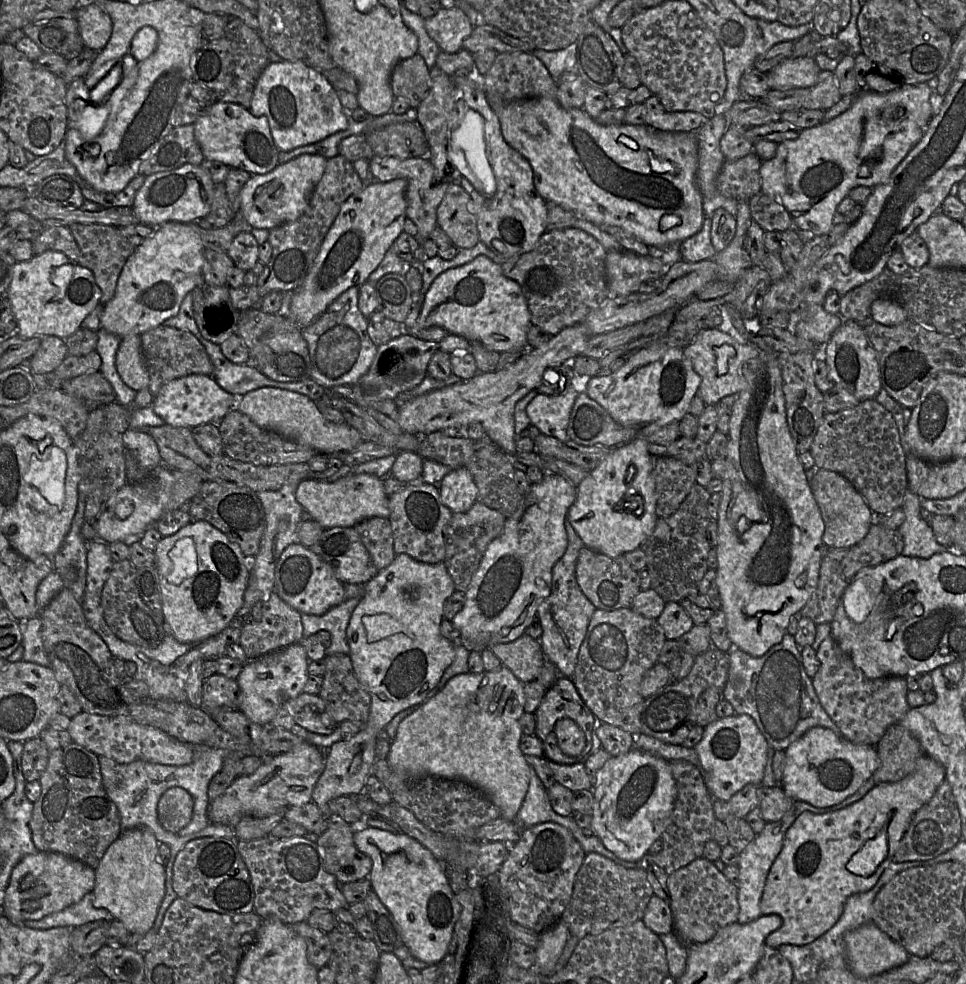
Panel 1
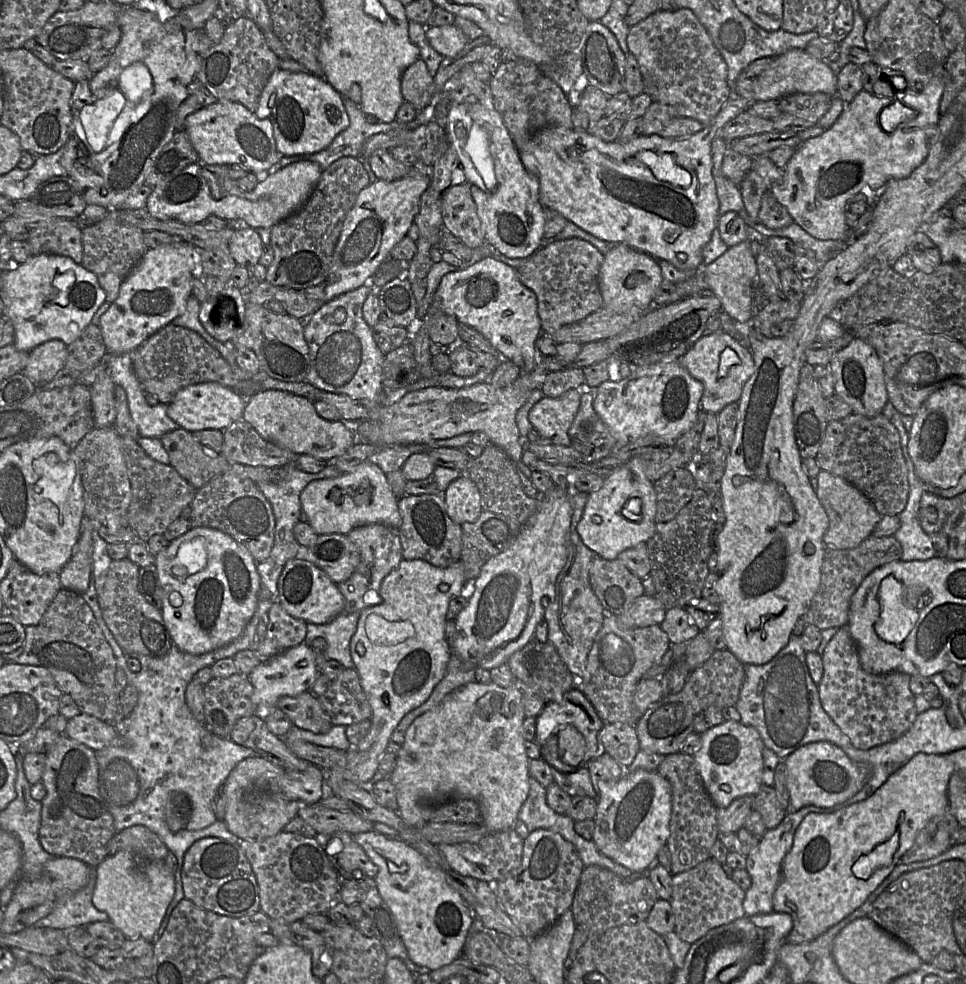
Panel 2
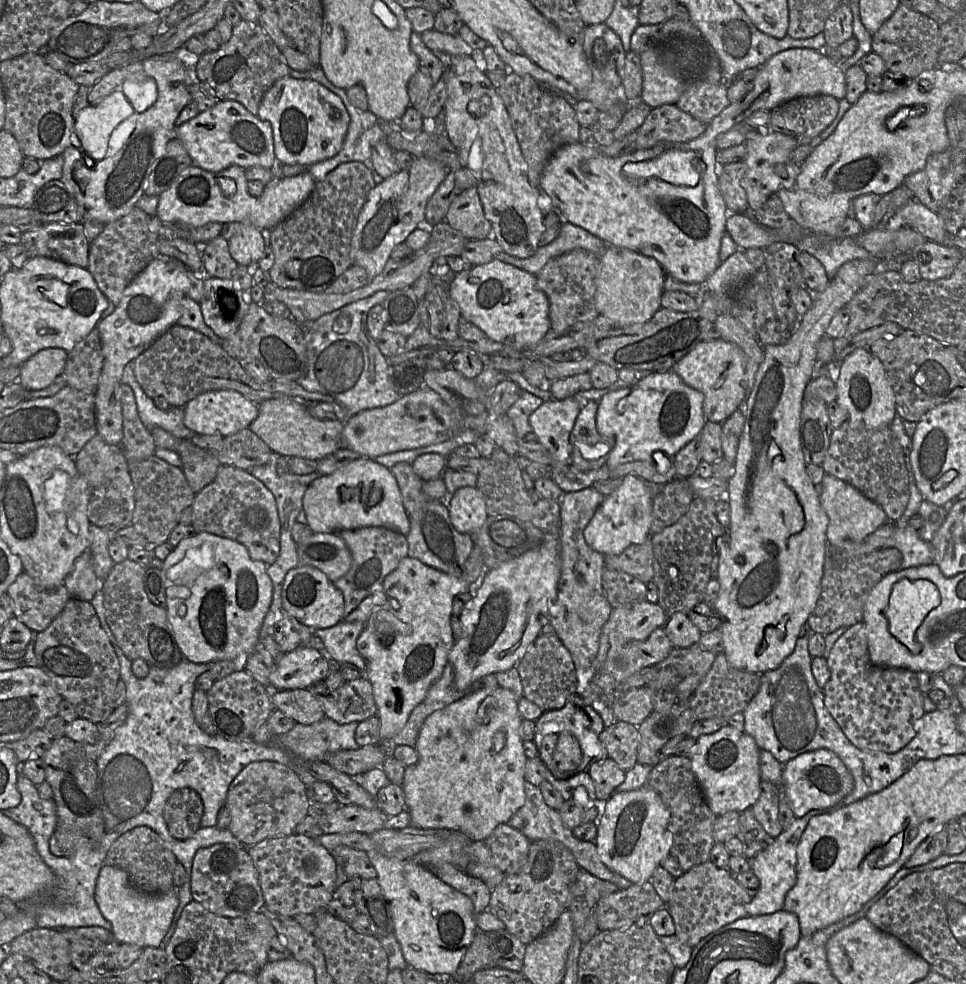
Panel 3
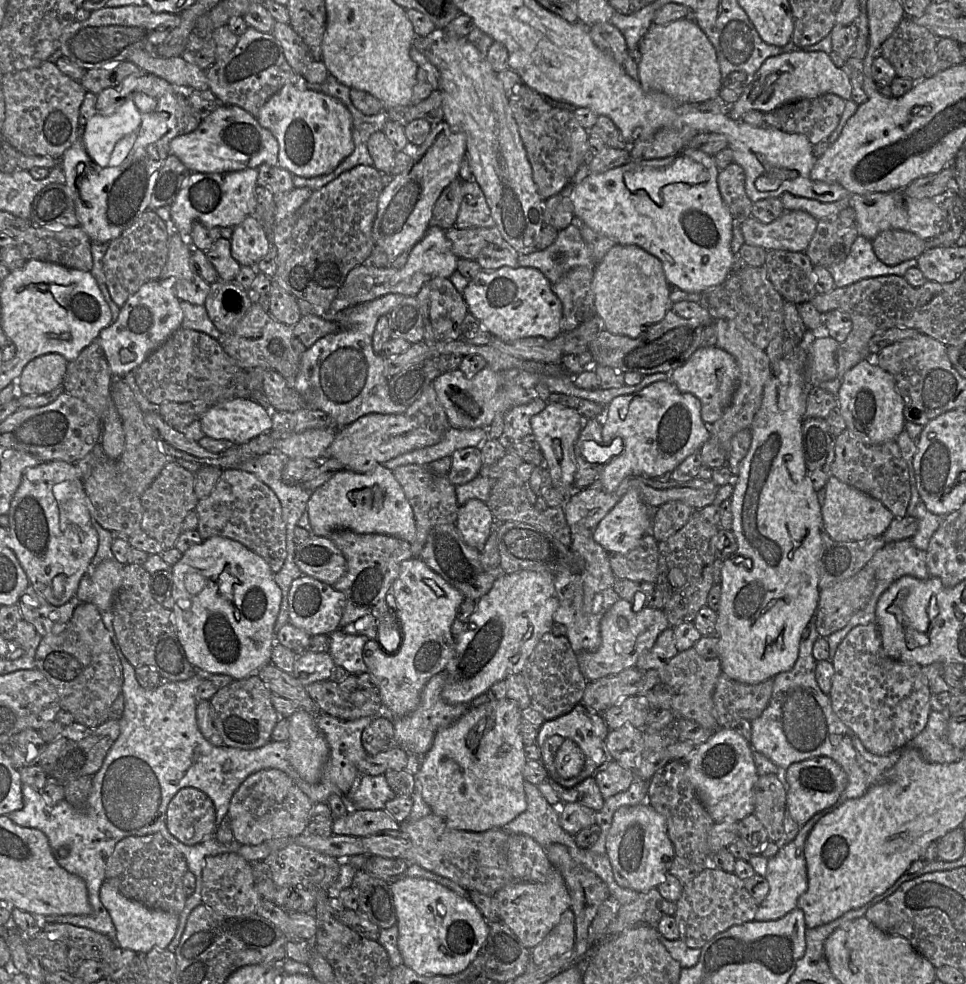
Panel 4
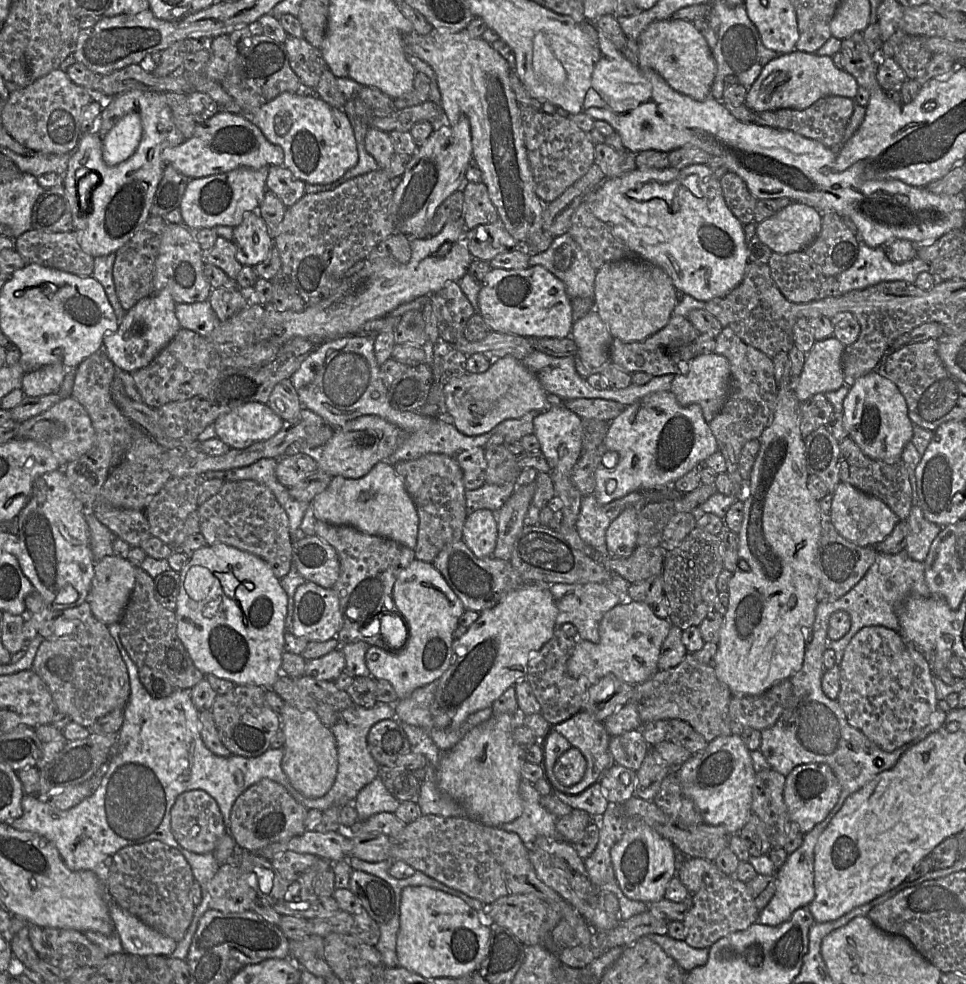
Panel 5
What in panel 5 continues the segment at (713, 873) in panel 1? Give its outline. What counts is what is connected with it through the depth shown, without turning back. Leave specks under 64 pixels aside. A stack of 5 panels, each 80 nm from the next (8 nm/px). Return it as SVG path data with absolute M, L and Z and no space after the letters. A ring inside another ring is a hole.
M726 875L698 892L691 894L692 907L686 914L683 925L686 930L685 942L693 948L710 948L719 939L748 929L758 923L757 909L747 886L735 876Z

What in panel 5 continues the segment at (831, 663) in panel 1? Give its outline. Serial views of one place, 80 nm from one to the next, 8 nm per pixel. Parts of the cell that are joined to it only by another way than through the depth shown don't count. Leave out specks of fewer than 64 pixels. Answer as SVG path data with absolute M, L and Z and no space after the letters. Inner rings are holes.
M865 626L861 628L851 639L845 648L843 658L839 664L840 668L840 691L837 702L845 713L848 723L860 730L869 740L884 751L893 751L914 740L930 721L932 713L938 708L935 686L932 682L932 671L927 657L913 644L907 642L899 631L884 626Z

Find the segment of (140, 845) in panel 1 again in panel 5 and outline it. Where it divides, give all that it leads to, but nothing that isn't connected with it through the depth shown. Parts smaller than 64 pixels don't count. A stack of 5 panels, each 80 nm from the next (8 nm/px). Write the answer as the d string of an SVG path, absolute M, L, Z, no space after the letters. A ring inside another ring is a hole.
M111 899L109 912L123 952L137 956L171 957L177 946L174 939L148 926Z

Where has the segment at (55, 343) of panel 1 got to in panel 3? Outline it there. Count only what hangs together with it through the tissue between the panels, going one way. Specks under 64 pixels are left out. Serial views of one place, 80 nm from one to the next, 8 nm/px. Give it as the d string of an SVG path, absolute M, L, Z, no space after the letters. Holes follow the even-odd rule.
M46 348L31 356L20 370L19 381L27 390L41 390L63 374L68 352L62 348Z

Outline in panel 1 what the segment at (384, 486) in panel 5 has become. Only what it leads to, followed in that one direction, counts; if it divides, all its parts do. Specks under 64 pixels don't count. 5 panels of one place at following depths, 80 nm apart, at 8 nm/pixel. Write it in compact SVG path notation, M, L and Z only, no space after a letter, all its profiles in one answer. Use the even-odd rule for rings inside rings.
M367 473L349 474L335 482L305 479L299 483L296 490L296 500L324 530L355 527L373 517L388 519L390 515L388 497L382 479Z

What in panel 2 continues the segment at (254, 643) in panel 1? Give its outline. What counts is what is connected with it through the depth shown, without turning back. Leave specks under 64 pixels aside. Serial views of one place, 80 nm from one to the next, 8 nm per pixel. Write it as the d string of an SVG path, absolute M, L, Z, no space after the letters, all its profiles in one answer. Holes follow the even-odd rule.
M279 602L269 610L269 623L263 641L257 647L257 654L268 660L290 648L305 642L307 623L289 615Z

